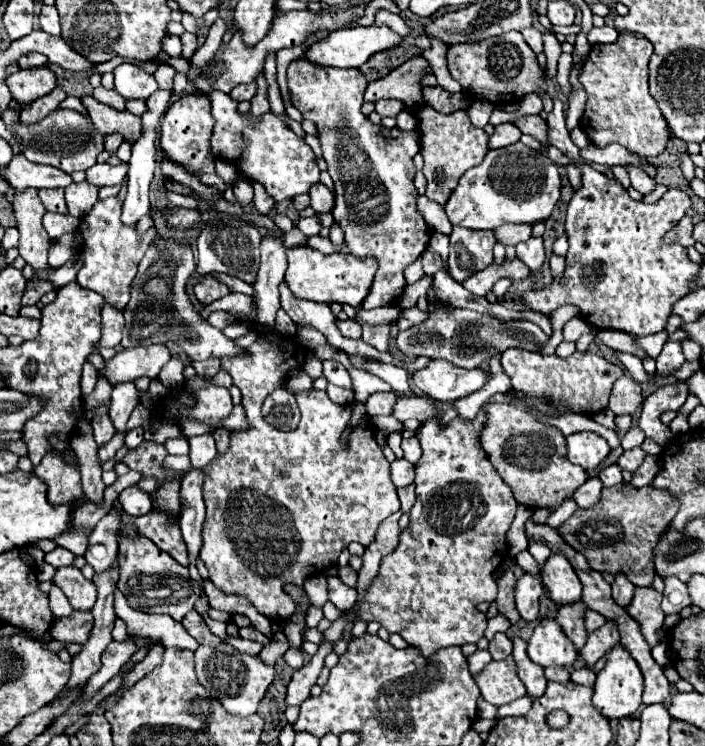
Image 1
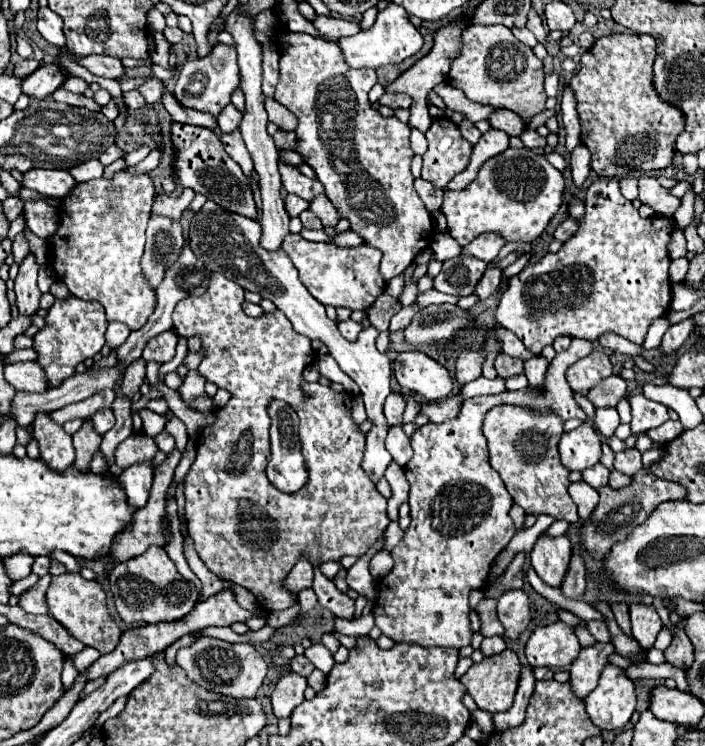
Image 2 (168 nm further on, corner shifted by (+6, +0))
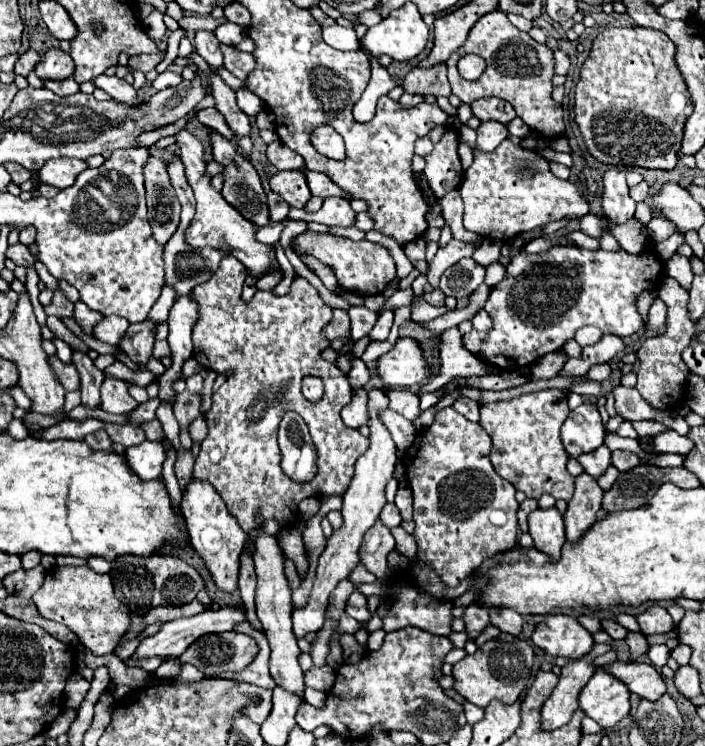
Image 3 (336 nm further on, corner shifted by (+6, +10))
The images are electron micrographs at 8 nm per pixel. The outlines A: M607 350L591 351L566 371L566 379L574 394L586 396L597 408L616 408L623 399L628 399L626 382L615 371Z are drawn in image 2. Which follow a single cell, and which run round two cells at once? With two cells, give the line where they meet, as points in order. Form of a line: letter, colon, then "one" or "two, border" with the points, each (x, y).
A: two, border (616, 371), (601, 379), (586, 396)

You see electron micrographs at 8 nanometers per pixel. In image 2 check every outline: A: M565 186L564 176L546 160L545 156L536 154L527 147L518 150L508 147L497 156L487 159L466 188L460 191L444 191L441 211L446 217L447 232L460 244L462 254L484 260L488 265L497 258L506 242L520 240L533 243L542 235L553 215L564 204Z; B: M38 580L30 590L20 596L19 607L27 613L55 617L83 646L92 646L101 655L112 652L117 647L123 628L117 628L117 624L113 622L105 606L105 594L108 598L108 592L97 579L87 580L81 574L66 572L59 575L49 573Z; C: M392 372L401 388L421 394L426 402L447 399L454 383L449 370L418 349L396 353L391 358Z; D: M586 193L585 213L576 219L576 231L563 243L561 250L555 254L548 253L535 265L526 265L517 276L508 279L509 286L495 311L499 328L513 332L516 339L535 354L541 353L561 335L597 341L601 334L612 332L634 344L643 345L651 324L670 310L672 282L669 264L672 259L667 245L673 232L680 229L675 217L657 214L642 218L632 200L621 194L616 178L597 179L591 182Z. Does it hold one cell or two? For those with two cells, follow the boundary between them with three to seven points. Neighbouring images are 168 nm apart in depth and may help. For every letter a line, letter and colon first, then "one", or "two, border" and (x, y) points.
A: two, border (506, 241), (494, 231), (483, 231), (462, 247)
B: two, border (52, 575), (45, 592), (49, 614)
C: one
D: one

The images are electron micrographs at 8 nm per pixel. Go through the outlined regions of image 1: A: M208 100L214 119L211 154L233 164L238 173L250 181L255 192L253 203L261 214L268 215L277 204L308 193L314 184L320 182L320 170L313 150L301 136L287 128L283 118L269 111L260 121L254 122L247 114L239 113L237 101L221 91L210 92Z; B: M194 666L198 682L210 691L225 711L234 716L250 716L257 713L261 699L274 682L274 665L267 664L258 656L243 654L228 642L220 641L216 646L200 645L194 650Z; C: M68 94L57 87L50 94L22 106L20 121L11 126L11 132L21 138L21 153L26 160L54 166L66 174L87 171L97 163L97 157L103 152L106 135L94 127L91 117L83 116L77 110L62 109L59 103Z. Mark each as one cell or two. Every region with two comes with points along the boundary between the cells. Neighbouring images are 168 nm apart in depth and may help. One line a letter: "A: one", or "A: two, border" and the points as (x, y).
A: two, border (250, 181), (255, 179), (276, 204)
B: one
C: two, border (58, 107), (52, 109), (33, 123), (25, 124), (20, 121)

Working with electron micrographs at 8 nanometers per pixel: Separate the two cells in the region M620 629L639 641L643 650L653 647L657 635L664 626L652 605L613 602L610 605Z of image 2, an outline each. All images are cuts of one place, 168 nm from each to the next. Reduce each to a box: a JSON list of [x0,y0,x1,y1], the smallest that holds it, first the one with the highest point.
[[610,602,632,635],[629,604,664,650]]

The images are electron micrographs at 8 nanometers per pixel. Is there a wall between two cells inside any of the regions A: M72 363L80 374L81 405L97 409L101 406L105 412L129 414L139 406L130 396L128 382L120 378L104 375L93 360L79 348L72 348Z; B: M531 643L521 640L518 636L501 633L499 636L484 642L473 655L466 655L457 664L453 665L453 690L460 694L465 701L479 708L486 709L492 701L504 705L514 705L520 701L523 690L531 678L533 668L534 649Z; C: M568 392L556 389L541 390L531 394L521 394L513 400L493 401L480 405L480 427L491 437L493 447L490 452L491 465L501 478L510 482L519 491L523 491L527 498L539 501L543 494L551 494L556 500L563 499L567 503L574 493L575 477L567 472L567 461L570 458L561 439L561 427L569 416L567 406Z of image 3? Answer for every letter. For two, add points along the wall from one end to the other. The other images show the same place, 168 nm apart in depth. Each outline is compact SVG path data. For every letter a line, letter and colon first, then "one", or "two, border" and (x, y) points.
A: two, border (104, 375), (99, 386), (100, 405)
B: one
C: one

